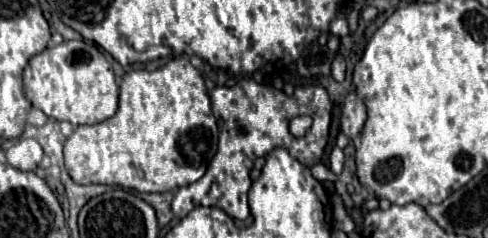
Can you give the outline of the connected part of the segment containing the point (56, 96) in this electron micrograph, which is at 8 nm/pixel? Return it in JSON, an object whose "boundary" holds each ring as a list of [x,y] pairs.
{"boundary":[[[64,41],[60,45],[52,45],[42,53],[34,55],[23,72],[23,89],[26,99],[42,109],[50,119],[70,121],[72,125],[94,125],[110,119],[118,109],[119,85],[112,71],[112,65],[100,53],[100,49],[90,41]]]}

